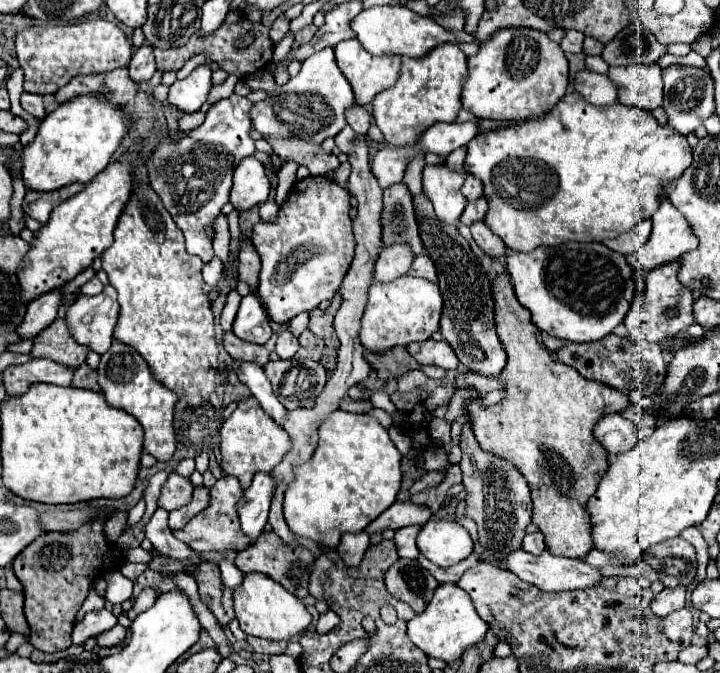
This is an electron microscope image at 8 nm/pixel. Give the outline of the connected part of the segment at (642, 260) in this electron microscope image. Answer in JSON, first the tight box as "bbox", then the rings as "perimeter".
{"bbox":[630,200,698,274],"perimeter":[[[664,200],[652,214],[652,234],[648,242],[630,256],[630,264],[636,272],[648,274],[650,270],[678,260],[684,252],[698,246],[686,218]]]}

